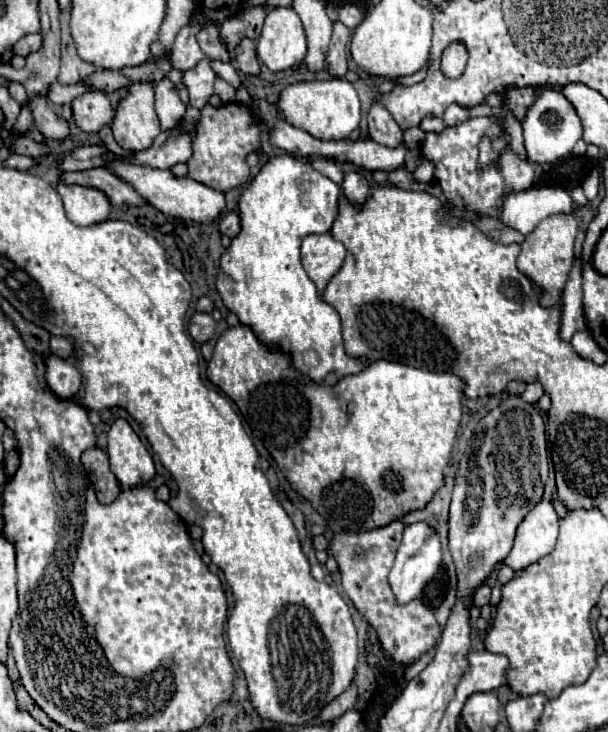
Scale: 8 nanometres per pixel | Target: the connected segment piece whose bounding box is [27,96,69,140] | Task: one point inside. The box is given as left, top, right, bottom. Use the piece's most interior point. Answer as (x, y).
(48, 123)

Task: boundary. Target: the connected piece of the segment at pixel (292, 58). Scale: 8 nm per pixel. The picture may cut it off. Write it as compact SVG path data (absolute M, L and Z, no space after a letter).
M275 8L267 14L257 42L259 60L271 70L287 70L305 60L307 44L301 18L291 8Z

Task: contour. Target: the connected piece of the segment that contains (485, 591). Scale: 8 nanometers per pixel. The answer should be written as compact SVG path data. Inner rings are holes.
M481 584L481 586L475 590L475 594L473 594L473 598L471 598L471 604L479 608L479 606L487 604L489 598L491 598L491 588L485 586L485 584Z

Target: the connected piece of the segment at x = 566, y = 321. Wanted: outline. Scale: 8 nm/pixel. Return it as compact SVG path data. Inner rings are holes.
M575 258L573 270L569 274L567 286L563 290L563 308L561 308L561 340L571 340L575 332L585 330L585 314L583 314L583 288L581 288L581 268L579 260Z

